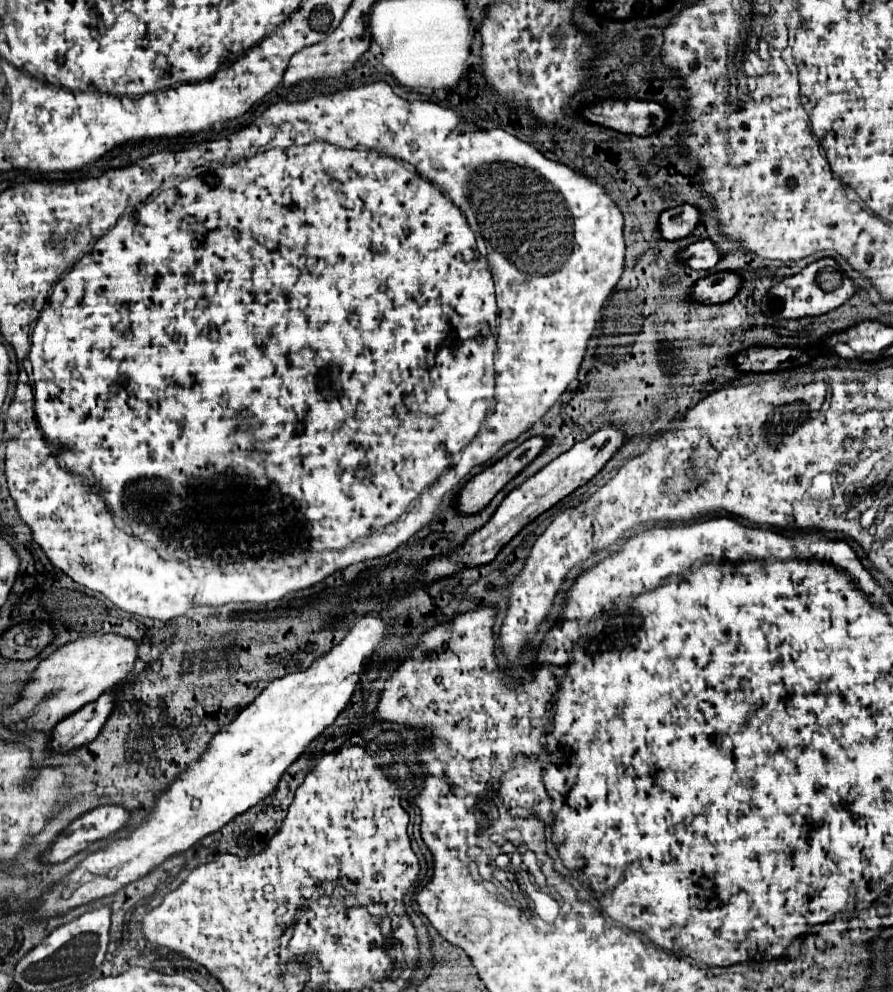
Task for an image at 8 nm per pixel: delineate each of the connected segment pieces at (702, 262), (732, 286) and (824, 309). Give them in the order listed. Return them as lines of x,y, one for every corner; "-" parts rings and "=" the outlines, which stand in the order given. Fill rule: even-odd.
709,239
691,243
689,247
685,247
679,253
679,261
693,269
711,269
719,261
719,257
721,257
719,251
715,249
715,245
=
729,271
715,273
695,283
689,299
695,303
703,303
703,305
725,303
739,291
739,287
741,287
741,275
735,275
=
821,259
815,261
811,265
807,265
805,269
801,269
799,273
775,283
763,297
761,301
761,313
765,313
767,317
775,317
775,319
803,319
803,317
819,317
829,313
831,309
837,309
839,305
843,305
849,297
855,295
855,285
847,279
847,275
841,271
835,271
835,261
833,259
-
817,275
819,275
819,283
817,283
-
837,287
837,289
835,289
-
825,289
825,291
823,291

